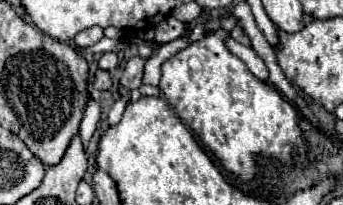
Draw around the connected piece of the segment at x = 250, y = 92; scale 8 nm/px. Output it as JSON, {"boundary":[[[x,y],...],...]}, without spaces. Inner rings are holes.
{"boundary":[[[218,29],[210,35],[206,35],[204,39],[192,43],[190,47],[186,47],[184,51],[176,53],[172,59],[168,59],[162,65],[162,79],[160,79],[160,89],[164,91],[168,103],[176,109],[178,117],[190,125],[194,129],[194,133],[200,137],[200,141],[222,161],[222,165],[238,175],[240,179],[248,181],[256,175],[258,167],[256,167],[256,155],[272,155],[278,157],[282,163],[290,163],[292,161],[292,149],[298,145],[302,151],[306,149],[304,139],[300,137],[300,129],[298,129],[298,117],[296,117],[296,109],[290,101],[286,101],[272,85],[256,79],[248,67],[244,65],[242,59],[234,57],[226,45],[224,45],[224,37],[228,37],[226,31]]]}

